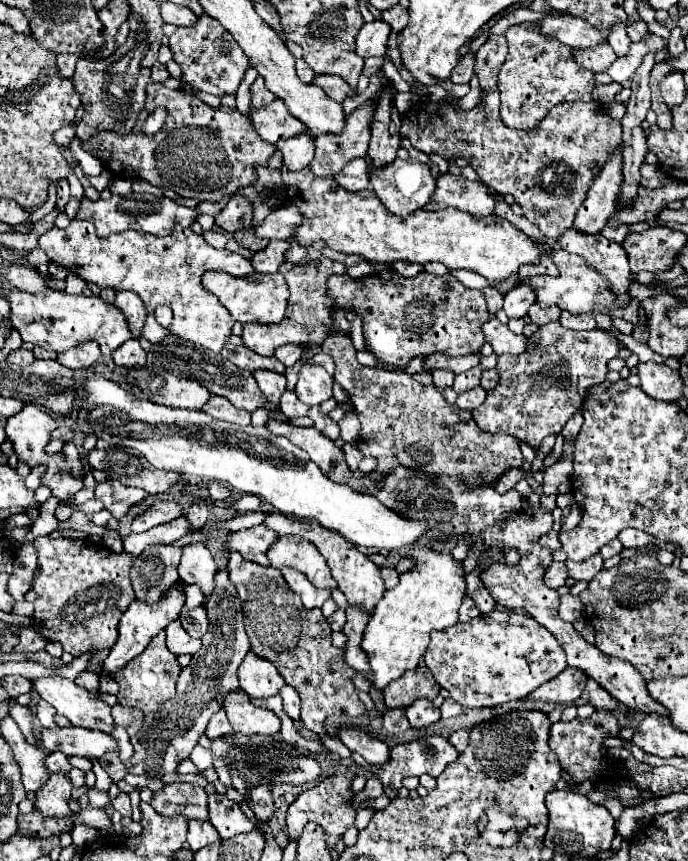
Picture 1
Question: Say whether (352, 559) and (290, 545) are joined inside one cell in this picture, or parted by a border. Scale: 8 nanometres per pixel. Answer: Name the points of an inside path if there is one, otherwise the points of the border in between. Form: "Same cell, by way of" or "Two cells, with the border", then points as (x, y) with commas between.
Two cells, with the border (279, 535), (299, 536), (304, 540), (313, 542), (322, 553), (322, 556), (326, 558), (332, 578), (338, 583), (337, 589)

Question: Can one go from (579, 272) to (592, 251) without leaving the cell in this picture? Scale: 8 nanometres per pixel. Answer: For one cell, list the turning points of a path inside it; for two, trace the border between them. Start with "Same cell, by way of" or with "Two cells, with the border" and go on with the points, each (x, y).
Two cells, with the border (562, 249), (570, 254), (577, 254), (579, 257), (582, 257), (586, 266), (592, 267), (607, 281)

